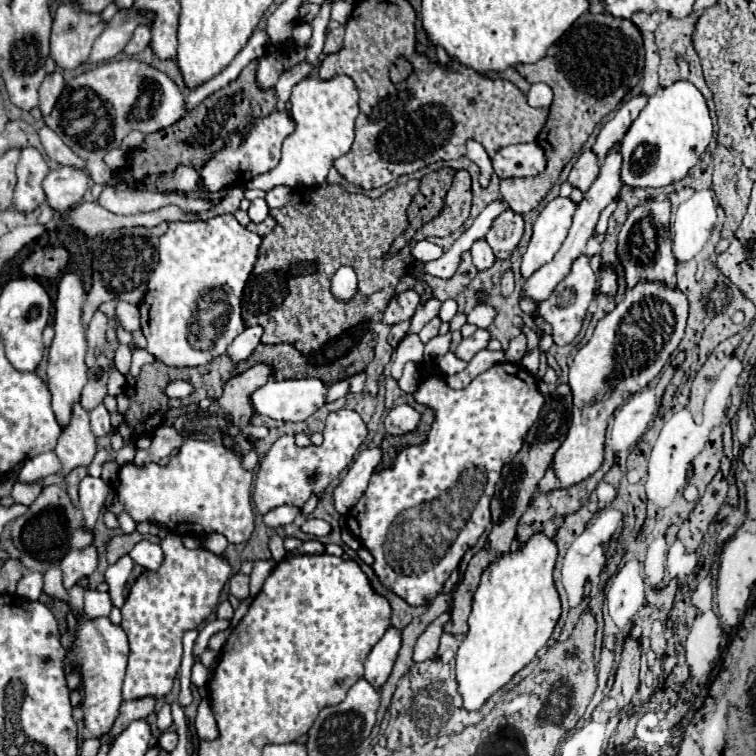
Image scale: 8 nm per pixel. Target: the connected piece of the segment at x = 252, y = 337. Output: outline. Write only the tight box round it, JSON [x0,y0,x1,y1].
[228,326,264,364]

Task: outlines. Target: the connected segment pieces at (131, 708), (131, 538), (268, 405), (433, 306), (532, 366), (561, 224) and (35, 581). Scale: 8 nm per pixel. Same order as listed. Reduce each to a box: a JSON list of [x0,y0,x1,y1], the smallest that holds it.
[[110,696,156,738],[106,532,161,564],[252,378,328,422],[408,298,442,334],[522,348,540,376],[522,196,576,278],[16,572,44,600]]

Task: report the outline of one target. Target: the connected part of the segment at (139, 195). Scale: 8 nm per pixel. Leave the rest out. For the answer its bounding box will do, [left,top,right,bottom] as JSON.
[98,186,220,214]

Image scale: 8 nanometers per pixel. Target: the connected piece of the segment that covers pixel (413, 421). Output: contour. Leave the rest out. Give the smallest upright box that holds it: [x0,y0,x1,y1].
[384,406,420,434]

